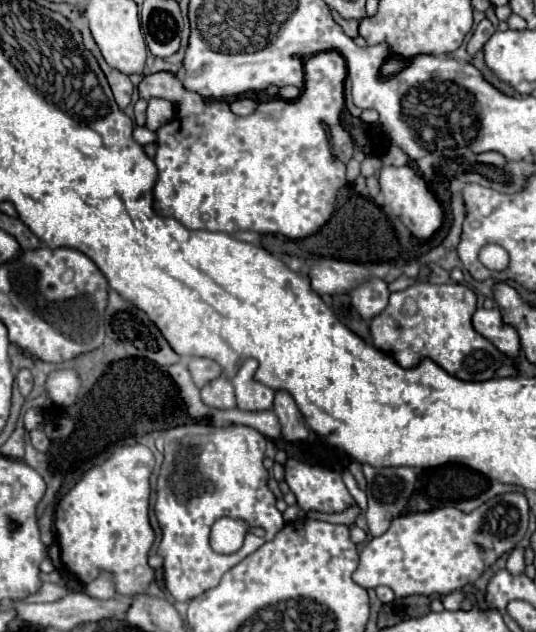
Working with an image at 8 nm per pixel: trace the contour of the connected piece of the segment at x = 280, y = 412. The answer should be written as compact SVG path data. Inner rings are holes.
M278 391L276 393L276 401L274 401L274 411L280 419L280 425L282 425L282 437L290 443L302 443L310 437L310 431L304 423L304 417L298 409L298 405L294 403L294 399L284 393L284 391Z

